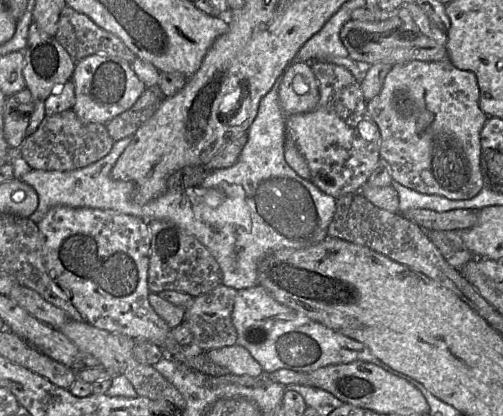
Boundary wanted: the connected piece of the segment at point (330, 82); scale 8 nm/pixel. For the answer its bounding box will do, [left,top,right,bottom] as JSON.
[285,61,380,199]

